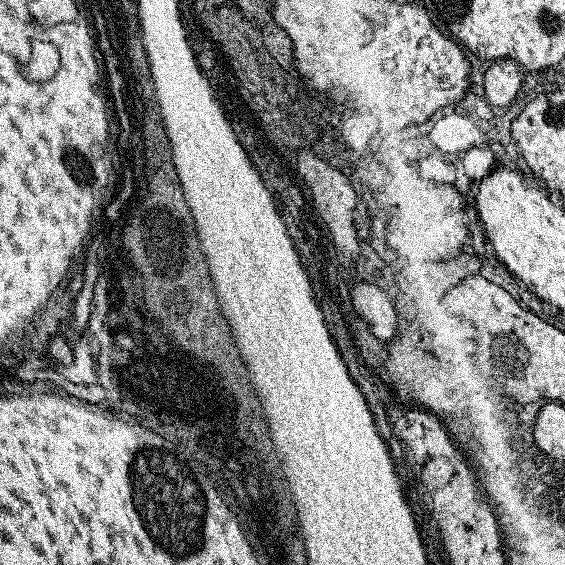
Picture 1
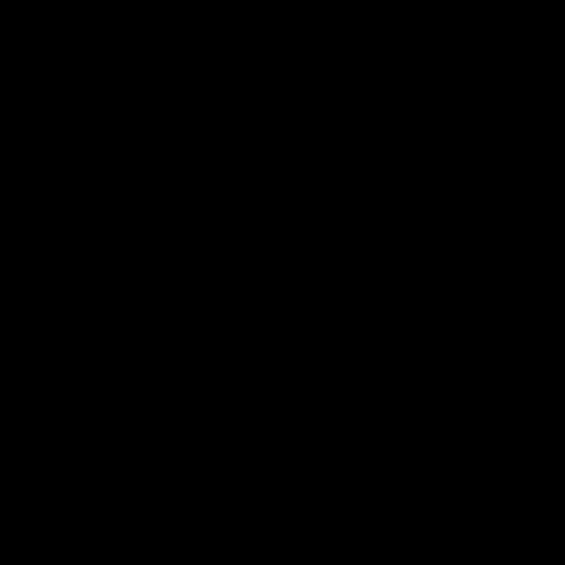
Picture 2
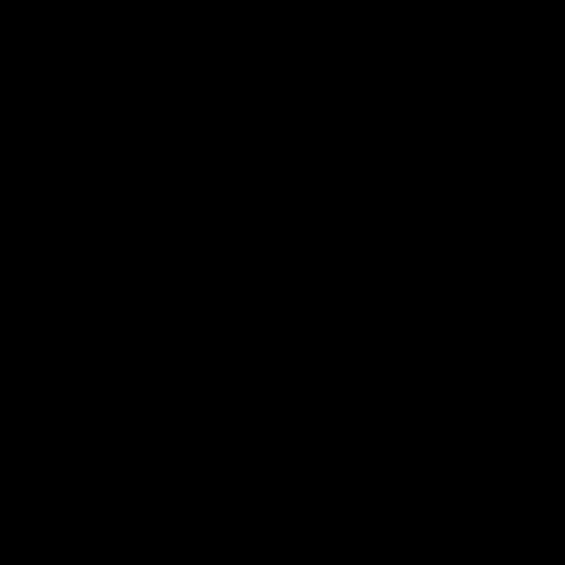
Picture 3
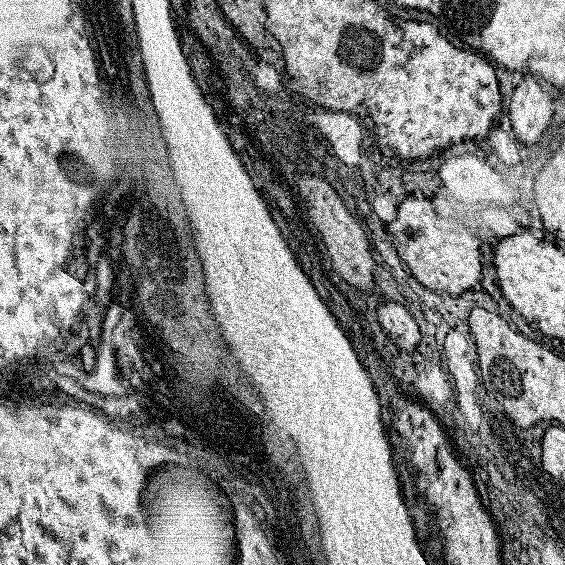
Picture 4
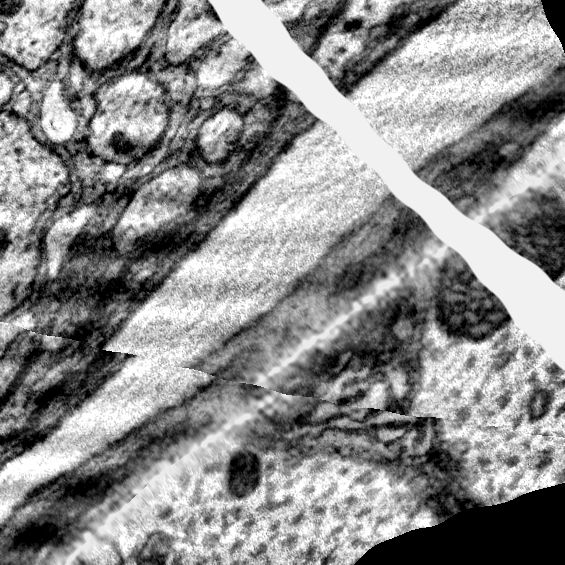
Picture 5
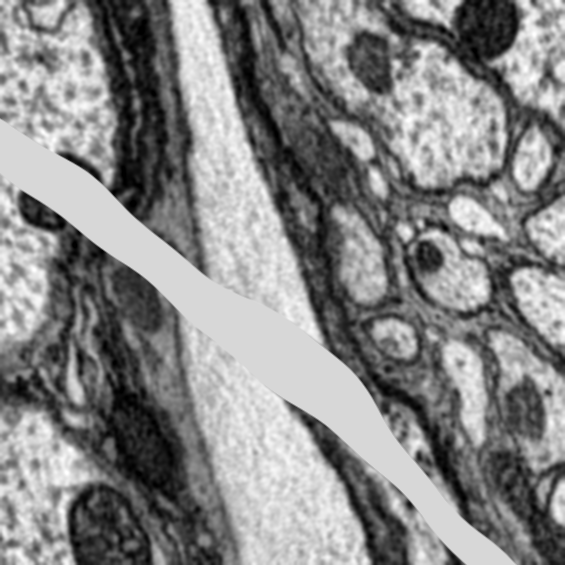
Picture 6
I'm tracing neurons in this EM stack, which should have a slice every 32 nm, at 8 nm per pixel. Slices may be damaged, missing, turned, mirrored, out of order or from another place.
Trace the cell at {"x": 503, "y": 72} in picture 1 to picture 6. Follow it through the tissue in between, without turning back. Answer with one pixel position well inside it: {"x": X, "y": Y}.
{"x": 531, "y": 164}

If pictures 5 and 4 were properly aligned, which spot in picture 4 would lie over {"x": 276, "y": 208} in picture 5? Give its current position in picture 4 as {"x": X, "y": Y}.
{"x": 323, "y": 357}

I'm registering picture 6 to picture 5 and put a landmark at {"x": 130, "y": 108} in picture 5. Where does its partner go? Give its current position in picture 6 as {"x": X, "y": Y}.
{"x": 454, "y": 277}

